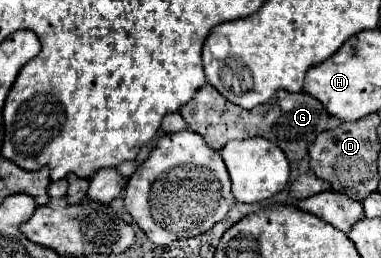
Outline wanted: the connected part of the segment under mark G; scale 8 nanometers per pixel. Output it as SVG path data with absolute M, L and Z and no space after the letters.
M209 83L205 87L201 87L199 93L179 109L179 113L189 123L189 127L193 131L197 131L199 135L203 135L207 145L217 151L231 139L247 139L247 137L261 135L261 137L267 137L269 141L277 143L285 151L285 155L291 163L297 163L307 155L309 145L315 141L315 137L321 131L327 131L329 121L331 121L331 115L325 111L321 101L317 101L315 97L311 97L303 91L301 93L279 91L271 103L263 103L263 105L257 105L251 111L247 111L247 109L241 109L239 105L229 103Z

